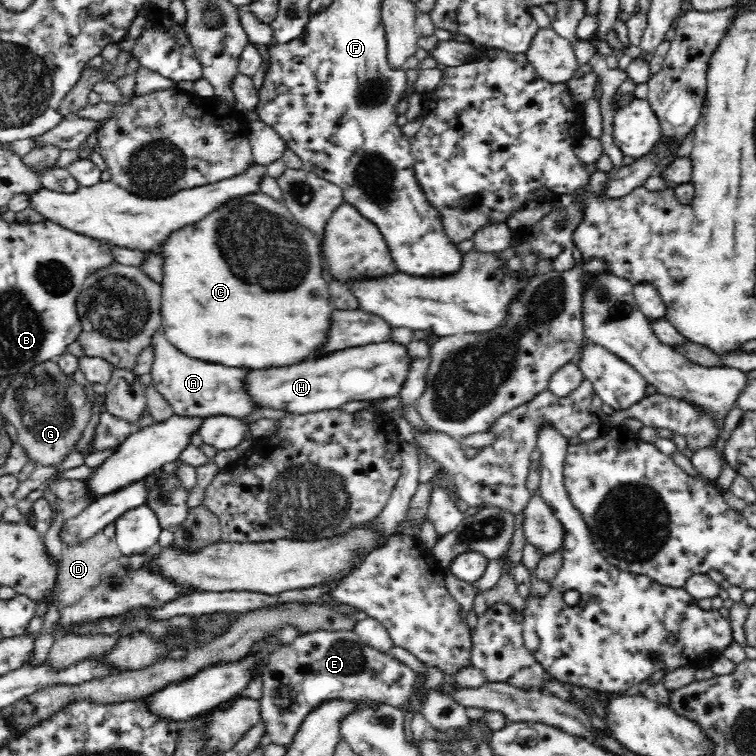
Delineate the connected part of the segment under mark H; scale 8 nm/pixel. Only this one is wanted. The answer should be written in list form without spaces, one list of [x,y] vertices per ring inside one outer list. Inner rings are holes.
[[[382,341],[336,350],[320,360],[302,360],[295,365],[250,369],[247,388],[259,407],[308,414],[333,410],[350,401],[370,401],[399,396],[408,381],[412,355],[408,347],[395,341]]]

